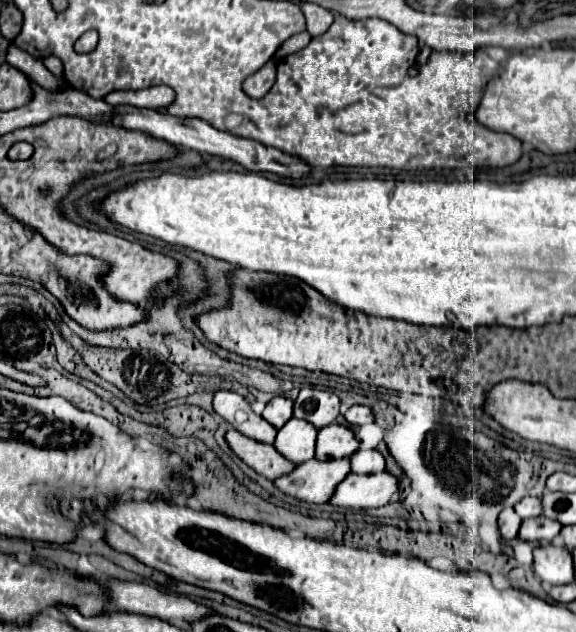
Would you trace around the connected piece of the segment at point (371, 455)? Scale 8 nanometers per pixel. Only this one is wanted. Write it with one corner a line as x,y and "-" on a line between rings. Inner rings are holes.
356,450
350,456
354,474
376,474
384,472
384,456
378,450

